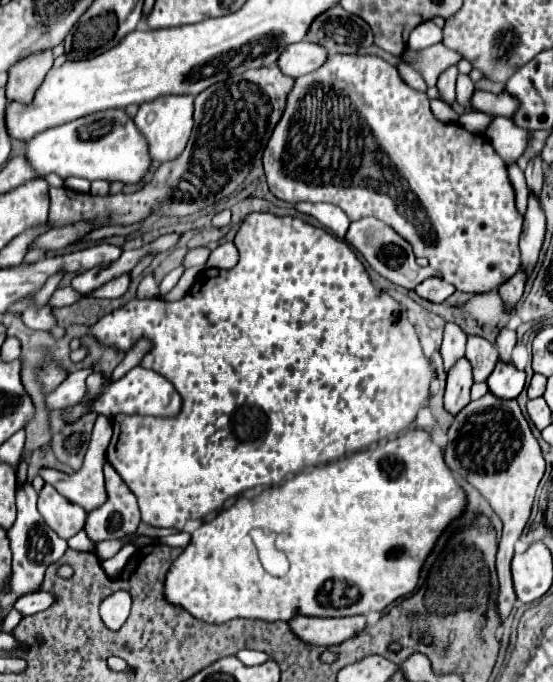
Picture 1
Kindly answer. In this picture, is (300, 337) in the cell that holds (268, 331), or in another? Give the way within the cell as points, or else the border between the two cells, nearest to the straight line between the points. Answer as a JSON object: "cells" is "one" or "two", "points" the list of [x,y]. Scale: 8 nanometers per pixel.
{"cells":"one","points":[[264,335]]}

